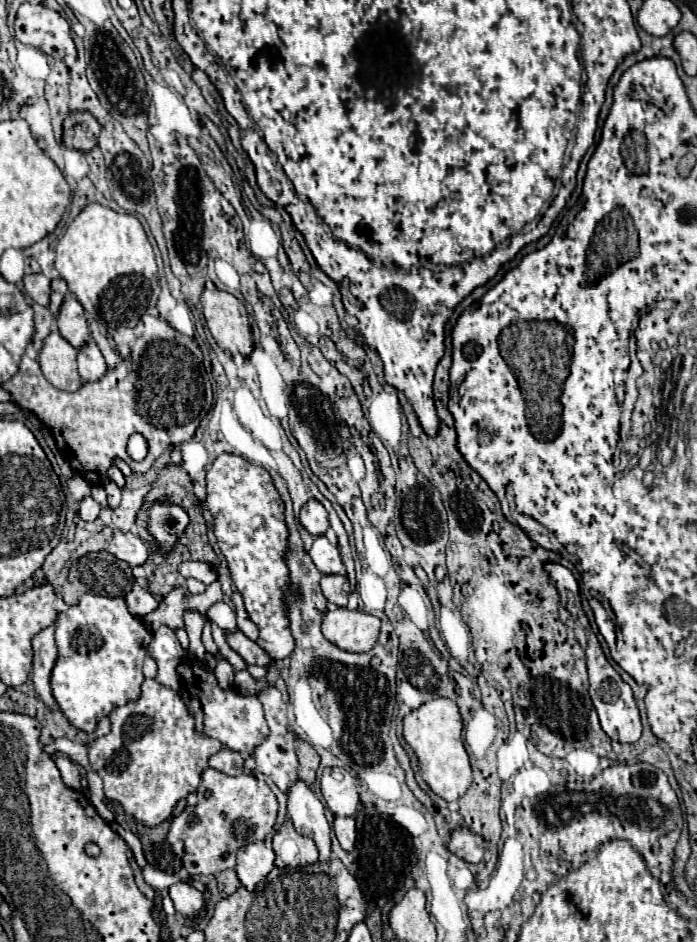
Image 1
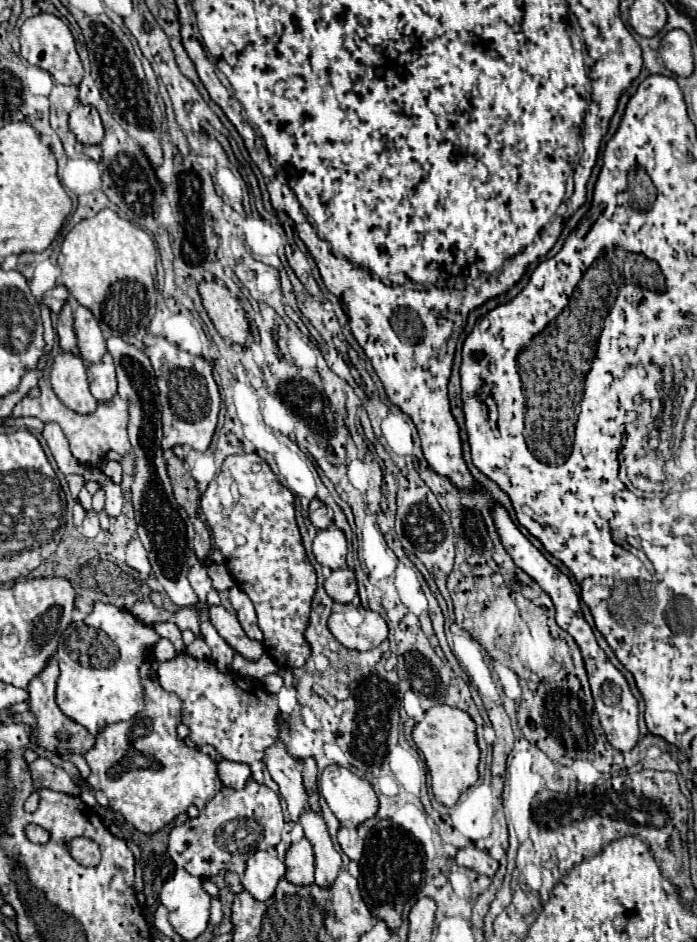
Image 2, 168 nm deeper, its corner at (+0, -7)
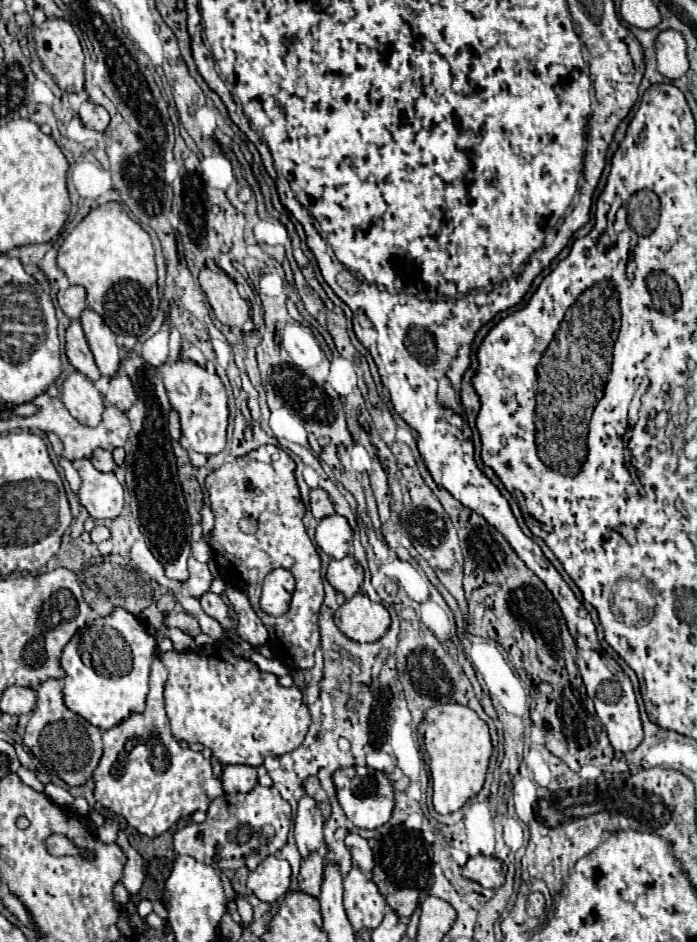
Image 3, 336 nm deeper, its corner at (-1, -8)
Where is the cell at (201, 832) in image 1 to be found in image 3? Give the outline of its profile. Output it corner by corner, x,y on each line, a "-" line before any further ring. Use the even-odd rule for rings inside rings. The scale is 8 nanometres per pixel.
255,786
247,794
225,794
211,802
203,824
187,824
173,836
177,854
189,854
215,870
237,870
247,866
255,870
261,860
277,854
287,844
291,828
291,806
275,788

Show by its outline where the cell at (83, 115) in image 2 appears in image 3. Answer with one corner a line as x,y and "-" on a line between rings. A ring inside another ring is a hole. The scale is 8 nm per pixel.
83,102
79,108
79,118
87,128
93,128
97,132
105,132
109,124
109,112
103,106
97,106
93,102

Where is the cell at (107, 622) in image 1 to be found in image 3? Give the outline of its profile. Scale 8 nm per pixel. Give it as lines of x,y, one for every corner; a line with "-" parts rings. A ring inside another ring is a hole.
119,608
107,618
97,618
93,626
85,626
79,630
73,640
65,646
63,656
61,656
61,666
65,670
65,704
69,710
75,714
83,716
87,722
101,730
109,730
129,718
135,712
145,710
145,696
149,692
149,670
151,662
157,656
157,642
155,636
147,630
147,626
127,610

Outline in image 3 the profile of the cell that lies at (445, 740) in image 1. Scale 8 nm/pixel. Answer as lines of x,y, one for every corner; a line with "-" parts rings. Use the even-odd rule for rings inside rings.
437,704
425,712
425,722
425,748
433,778
433,806
439,814
451,814
479,794
485,784
485,772
493,752
489,726
463,704

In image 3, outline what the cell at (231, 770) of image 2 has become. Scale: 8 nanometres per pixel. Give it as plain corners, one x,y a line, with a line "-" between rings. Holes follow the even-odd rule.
225,766
221,784
225,794
249,792
257,784
257,768
253,766

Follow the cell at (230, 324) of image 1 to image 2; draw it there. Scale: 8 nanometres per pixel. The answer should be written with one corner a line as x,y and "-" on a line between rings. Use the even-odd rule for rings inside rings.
202,281
198,285
202,305
226,343
244,345
248,339
248,323
240,299
234,297
222,281

